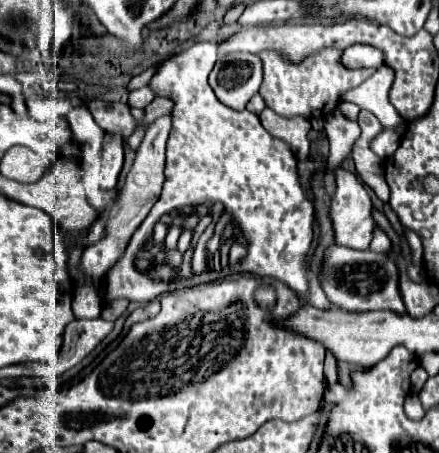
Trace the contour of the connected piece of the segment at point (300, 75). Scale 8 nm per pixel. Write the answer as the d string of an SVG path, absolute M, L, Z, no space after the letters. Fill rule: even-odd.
M323 49L317 55L311 55L303 63L295 65L295 63L285 61L275 51L259 53L259 57L263 61L263 75L265 75L259 93L263 95L267 107L271 107L275 113L279 113L283 117L301 115L301 117L313 119L313 117L327 115L329 111L325 109L325 105L335 109L341 93L345 93L351 87L357 87L369 75L375 73L371 69L345 69L339 63L339 55L341 55L339 49Z

